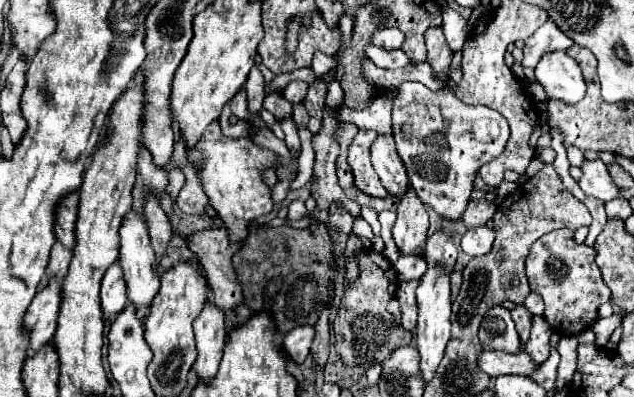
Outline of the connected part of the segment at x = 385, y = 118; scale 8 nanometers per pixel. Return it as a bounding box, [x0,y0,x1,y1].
[339,94,395,134]

